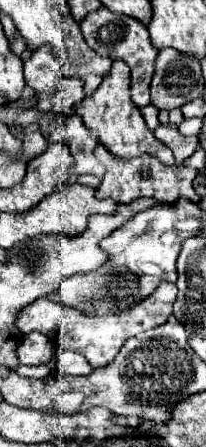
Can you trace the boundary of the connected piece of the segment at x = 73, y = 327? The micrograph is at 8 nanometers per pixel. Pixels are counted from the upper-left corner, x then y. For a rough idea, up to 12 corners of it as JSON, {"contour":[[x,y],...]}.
{"contour":[[164,281],[110,315],[36,299],[23,334],[106,367],[126,339],[166,323],[178,293]]}

